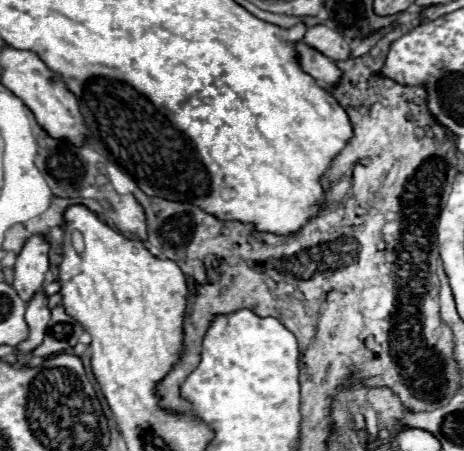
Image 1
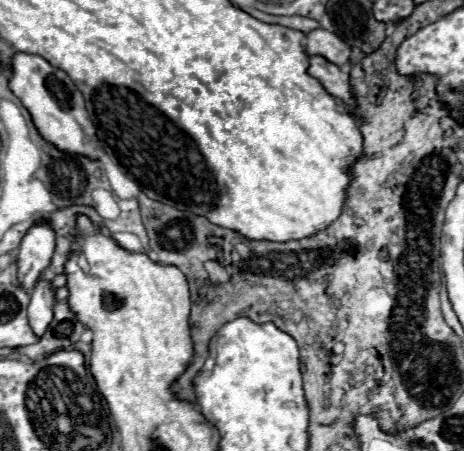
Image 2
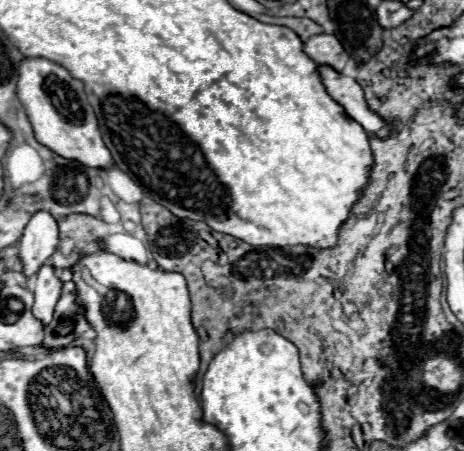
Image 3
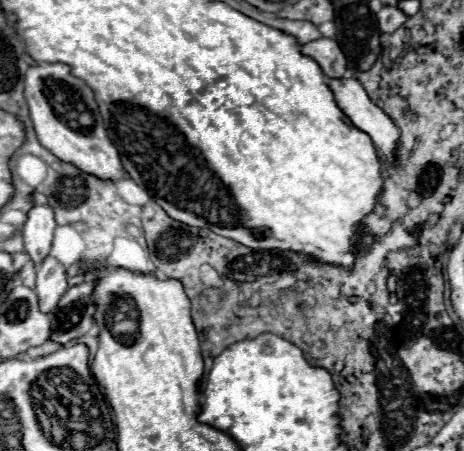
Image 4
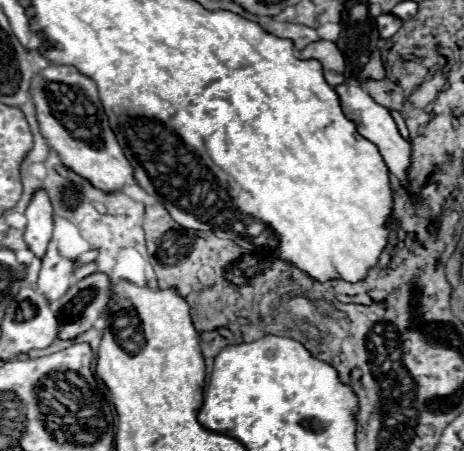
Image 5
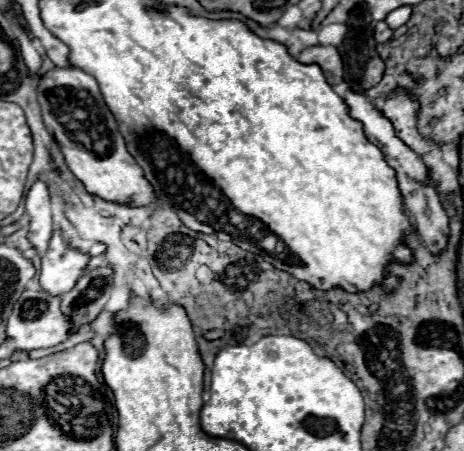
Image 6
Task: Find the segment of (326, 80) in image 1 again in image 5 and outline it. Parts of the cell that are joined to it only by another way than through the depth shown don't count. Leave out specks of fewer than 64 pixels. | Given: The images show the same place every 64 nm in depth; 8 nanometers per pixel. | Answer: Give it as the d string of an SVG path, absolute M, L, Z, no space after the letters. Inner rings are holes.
M344 82L344 84L338 84L334 90L338 92L340 106L342 106L346 118L356 124L358 132L364 138L368 138L370 142L374 142L378 146L378 150L380 150L380 154L382 154L382 158L384 158L390 174L392 176L404 176L404 168L408 168L408 142L400 136L392 114L386 108L380 108L380 104L376 104L364 92L364 88L358 82Z

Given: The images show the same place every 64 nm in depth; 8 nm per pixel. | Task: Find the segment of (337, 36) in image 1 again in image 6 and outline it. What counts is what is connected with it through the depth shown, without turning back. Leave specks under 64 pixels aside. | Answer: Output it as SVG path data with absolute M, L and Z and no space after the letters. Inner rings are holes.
M310 46L310 48L302 50L296 60L300 60L302 64L320 64L330 86L342 82L344 66L342 66L342 58L334 46Z

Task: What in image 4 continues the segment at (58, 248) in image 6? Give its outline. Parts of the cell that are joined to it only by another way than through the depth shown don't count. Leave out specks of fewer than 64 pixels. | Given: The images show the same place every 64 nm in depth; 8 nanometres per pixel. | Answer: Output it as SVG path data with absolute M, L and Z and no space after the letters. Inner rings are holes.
M48 256L36 272L36 294L40 312L50 314L66 290L68 290L68 278L64 266L56 258Z

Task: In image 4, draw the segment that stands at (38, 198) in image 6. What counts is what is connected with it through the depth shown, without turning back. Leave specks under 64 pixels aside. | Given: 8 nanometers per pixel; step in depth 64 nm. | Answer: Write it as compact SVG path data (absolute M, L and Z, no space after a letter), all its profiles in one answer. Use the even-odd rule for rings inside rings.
M46 204L32 206L28 212L28 220L22 228L22 238L24 238L24 252L30 256L36 268L50 254L54 230L56 220L52 208L48 208Z

